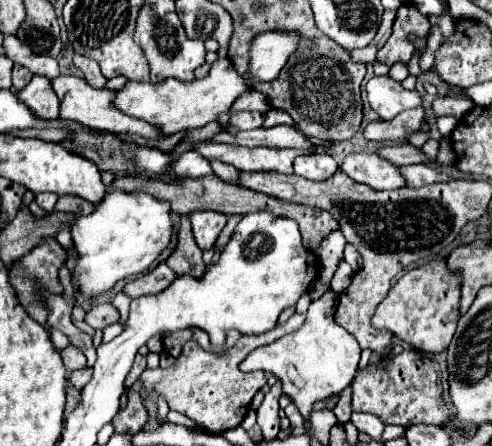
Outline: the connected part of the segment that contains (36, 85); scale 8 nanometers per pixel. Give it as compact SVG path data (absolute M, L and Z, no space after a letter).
M35 75L31 83L17 93L17 99L25 103L39 119L55 119L59 115L59 99L51 89L51 81Z

